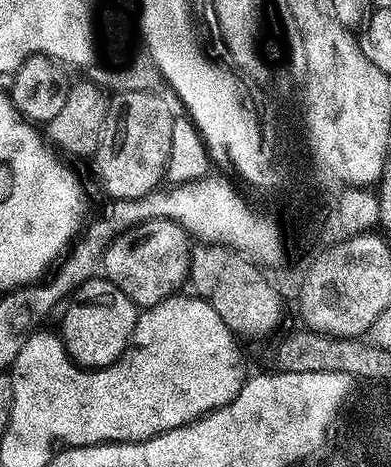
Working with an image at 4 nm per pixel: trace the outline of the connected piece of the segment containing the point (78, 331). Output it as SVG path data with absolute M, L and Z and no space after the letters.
M96 275L90 281L84 281L71 294L66 305L61 336L68 357L88 371L105 369L118 361L131 341L135 321L140 315L140 310L128 299L125 291L108 281L106 276Z

